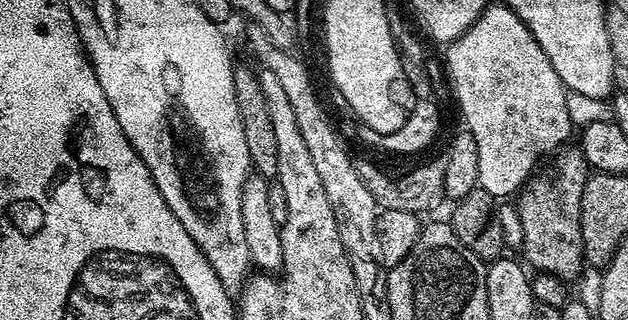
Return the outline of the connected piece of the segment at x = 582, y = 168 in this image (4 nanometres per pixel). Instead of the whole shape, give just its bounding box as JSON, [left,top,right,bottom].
[516,149,590,280]

